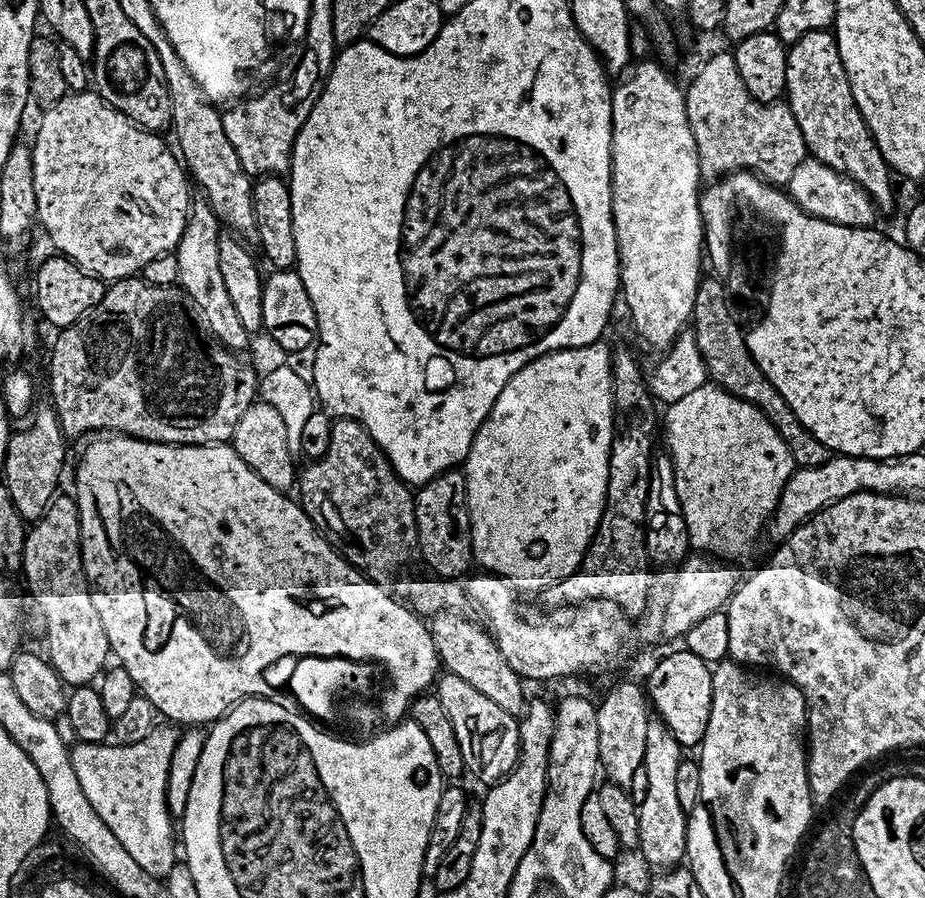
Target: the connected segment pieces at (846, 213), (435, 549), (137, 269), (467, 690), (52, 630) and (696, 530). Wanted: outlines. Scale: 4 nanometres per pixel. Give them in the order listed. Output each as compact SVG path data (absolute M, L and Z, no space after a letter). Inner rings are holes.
M805 158L800 162L798 170L794 170L794 175L787 182L786 191L807 216L817 216L826 222L851 228L871 228L877 223L878 209L868 191L852 177L826 166L821 160Z
M449 470L438 474L433 480L427 480L422 485L419 485L414 492L416 498L416 543L418 545L418 556L422 561L425 560L428 563L429 573L435 574L440 578L460 578L469 571L468 567L473 567L474 557L472 555L472 510L468 507L468 482L465 473L460 470Z
M85 90L63 96L57 104L43 109L40 120L40 129L36 132L36 141L31 141L32 157L34 158L34 198L36 199L35 219L44 227L46 235L52 239L52 244L59 255L74 261L82 270L86 270L92 276L99 276L105 282L126 280L143 273L146 262L150 262L159 256L169 255L175 249L176 244L182 238L184 227L188 222L190 205L194 199L193 193L188 193L190 177L177 153L171 147L167 148L159 140L157 133L145 130L139 124L114 110L100 99L95 91Z
M441 675L434 685L434 695L442 702L450 722L454 722L454 734L458 734L458 746L462 746L462 762L467 775L491 786L512 773L520 761L520 721L506 714L490 698L485 698L474 686L462 682L462 678Z
M71 495L53 496L42 518L27 529L22 576L28 579L28 588L44 619L48 663L65 685L91 685L105 671L110 649L106 630L102 630L102 618L98 618L98 609L94 607L92 591L88 589L88 579L84 576L78 506Z
M705 382L698 390L694 390L691 394L686 394L686 398L678 398L678 402L667 405L665 414L662 416L662 436L668 439L667 451L672 458L672 465L676 468L676 489L678 490L678 498L682 506L682 514L684 521L688 527L689 545L697 553L711 554L716 558L723 558L728 562L736 562L739 556L748 556L752 552L752 547L756 544L756 535L765 531L766 525L776 508L776 503L780 500L782 490L786 486L786 482L791 478L794 471L792 455L786 446L786 442L782 442L782 438L778 434L778 430L774 430L772 423L766 419L764 413L758 411L750 402L746 402L742 398L738 398L734 394L730 394L725 388L717 388L711 382Z

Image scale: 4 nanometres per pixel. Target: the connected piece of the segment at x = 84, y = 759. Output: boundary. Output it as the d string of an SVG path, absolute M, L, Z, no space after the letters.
M166 727L152 728L142 742L76 742L70 748L78 786L82 786L86 802L94 806L94 814L110 826L126 854L130 854L148 876L157 878L167 878L178 864L178 840L172 837L174 817L168 811L166 782L170 774L170 758L174 758L174 746L180 741L181 733L175 727Z

